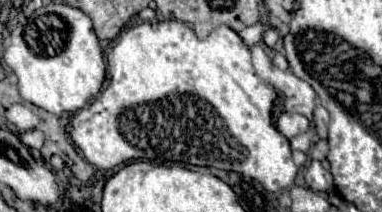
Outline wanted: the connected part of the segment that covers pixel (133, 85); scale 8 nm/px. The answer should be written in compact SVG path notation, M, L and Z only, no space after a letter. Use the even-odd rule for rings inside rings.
M176 19L158 21L156 25L152 25L148 21L142 23L142 25L134 23L126 29L122 29L118 39L114 41L112 51L108 55L108 73L110 73L108 91L112 95L98 95L98 99L92 105L88 105L88 107L80 109L78 113L74 113L72 121L70 121L72 141L92 165L96 165L100 169L112 169L112 167L116 167L124 161L130 161L130 159L148 159L152 163L188 163L188 165L206 165L206 167L216 167L216 169L224 169L224 171L236 171L240 175L246 175L246 177L252 177L252 179L260 181L262 187L270 193L276 193L280 189L288 189L288 187L294 185L298 167L292 161L290 143L272 123L272 105L274 105L274 99L276 99L276 89L266 85L256 75L256 71L252 67L252 61L250 61L248 47L240 39L240 35L234 29L230 29L228 25L220 25L218 29L214 29L208 39L198 39L186 23L176 21Z

